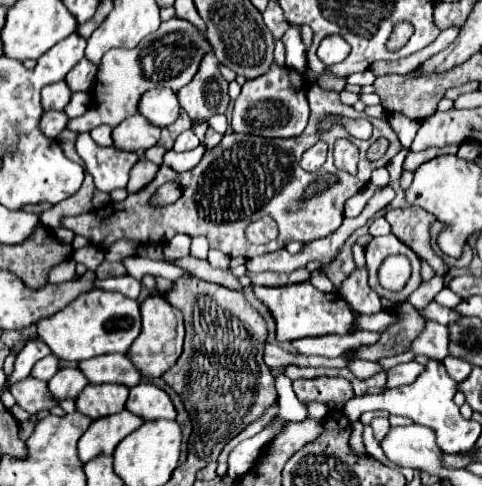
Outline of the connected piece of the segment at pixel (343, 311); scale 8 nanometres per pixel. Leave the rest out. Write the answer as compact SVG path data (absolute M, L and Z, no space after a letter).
M297 282L275 288L251 286L251 290L255 292L257 300L261 300L269 308L277 328L277 342L291 342L307 336L347 334L353 328L355 318L351 306L337 292L321 292L311 282Z

